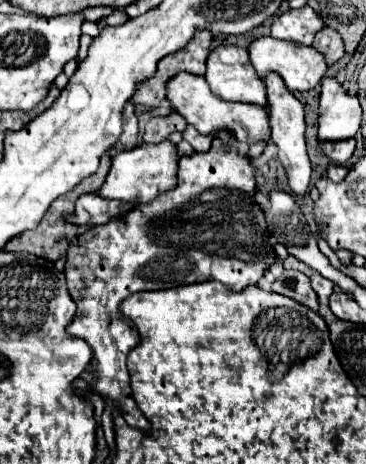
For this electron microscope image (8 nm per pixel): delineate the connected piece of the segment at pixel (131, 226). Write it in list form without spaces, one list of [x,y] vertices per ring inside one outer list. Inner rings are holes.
[[[214,138],[212,148],[206,154],[196,152],[194,156],[180,158],[178,186],[174,190],[158,194],[152,202],[134,206],[130,212],[126,212],[124,218],[114,218],[114,222],[108,222],[106,226],[90,228],[78,238],[78,244],[72,244],[68,248],[64,274],[68,292],[74,294],[78,306],[76,318],[68,326],[68,332],[72,336],[80,336],[92,346],[92,352],[98,360],[98,382],[94,384],[94,390],[100,396],[124,406],[124,396],[132,394],[126,356],[140,342],[140,338],[134,324],[118,312],[118,306],[124,298],[140,290],[164,290],[204,280],[218,280],[226,288],[240,292],[246,286],[256,284],[264,276],[266,268],[276,262],[274,250],[260,244],[260,238],[266,238],[270,234],[266,230],[264,214],[254,202],[254,194],[256,182],[250,160],[240,156],[232,142]]]

